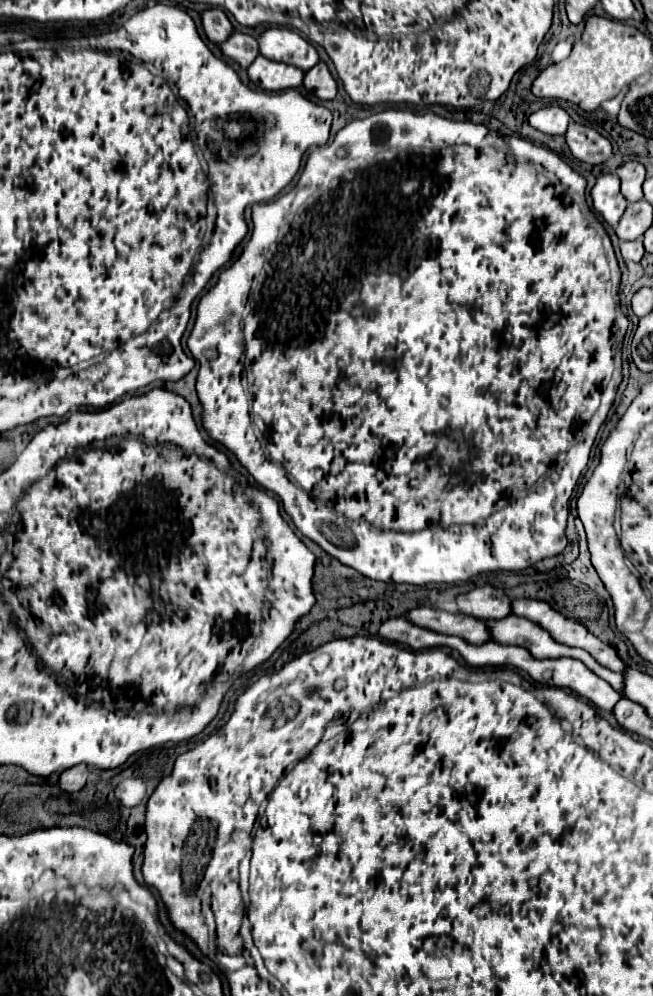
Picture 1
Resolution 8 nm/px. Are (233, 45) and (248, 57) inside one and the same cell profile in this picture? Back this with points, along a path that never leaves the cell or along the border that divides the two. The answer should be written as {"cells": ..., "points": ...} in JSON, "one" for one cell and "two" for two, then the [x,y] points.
{"cells":"one","points":[[238,52]]}

